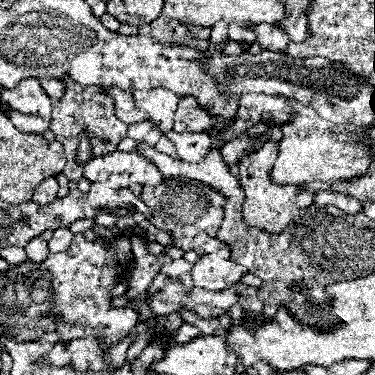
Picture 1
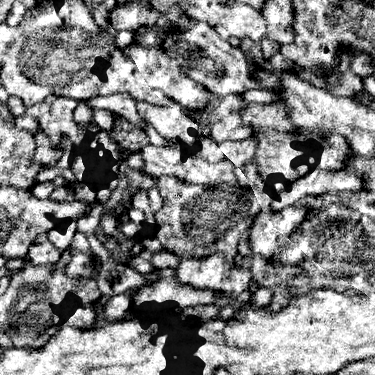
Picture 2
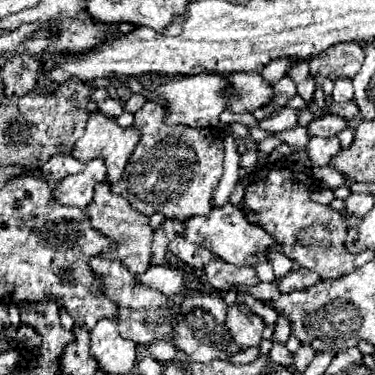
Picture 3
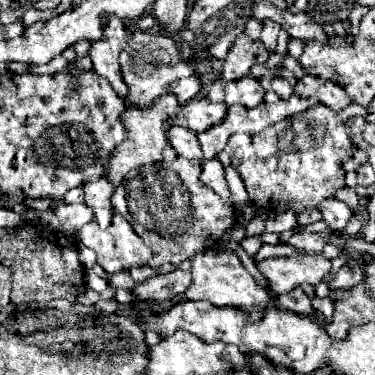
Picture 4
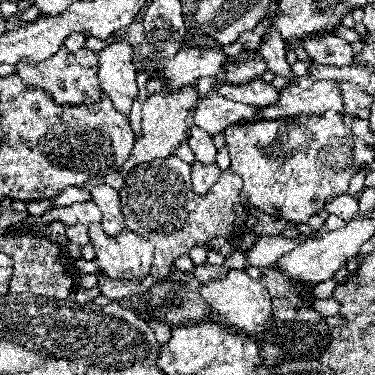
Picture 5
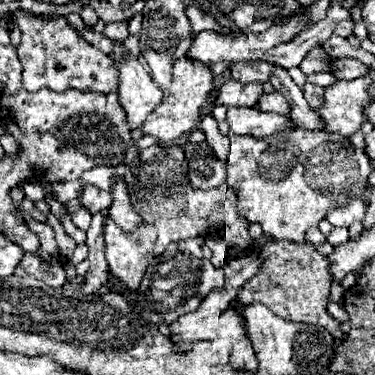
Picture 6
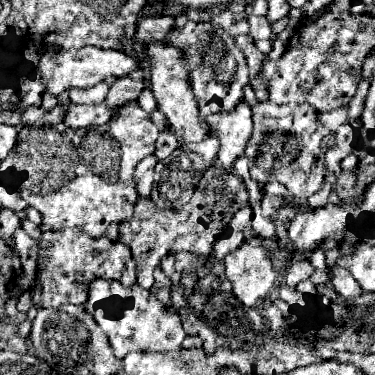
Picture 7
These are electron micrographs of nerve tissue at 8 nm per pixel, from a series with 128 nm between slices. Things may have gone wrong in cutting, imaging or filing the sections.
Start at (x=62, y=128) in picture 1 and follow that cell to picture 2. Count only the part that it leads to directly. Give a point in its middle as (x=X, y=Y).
(x=129, y=139)

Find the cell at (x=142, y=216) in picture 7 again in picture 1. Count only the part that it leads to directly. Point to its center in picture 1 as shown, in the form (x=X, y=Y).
(x=182, y=210)

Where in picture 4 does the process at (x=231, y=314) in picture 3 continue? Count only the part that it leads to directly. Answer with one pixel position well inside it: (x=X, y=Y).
(x=244, y=53)

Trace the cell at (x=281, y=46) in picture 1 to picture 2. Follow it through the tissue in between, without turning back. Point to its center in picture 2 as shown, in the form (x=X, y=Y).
(x=239, y=20)

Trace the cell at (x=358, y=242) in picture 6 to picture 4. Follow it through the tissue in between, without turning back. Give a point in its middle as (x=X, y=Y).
(x=281, y=275)

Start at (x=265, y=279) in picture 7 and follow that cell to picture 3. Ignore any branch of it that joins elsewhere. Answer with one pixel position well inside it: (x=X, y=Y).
(x=102, y=138)

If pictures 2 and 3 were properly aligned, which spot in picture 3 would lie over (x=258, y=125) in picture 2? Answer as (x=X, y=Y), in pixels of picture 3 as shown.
(x=111, y=245)

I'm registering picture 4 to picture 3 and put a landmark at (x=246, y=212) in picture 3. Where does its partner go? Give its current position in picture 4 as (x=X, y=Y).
(x=244, y=160)

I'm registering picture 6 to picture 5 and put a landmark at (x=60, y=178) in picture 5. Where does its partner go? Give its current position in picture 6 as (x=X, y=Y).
(x=62, y=166)

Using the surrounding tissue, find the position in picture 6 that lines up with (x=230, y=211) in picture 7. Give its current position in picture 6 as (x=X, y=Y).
(x=146, y=199)

